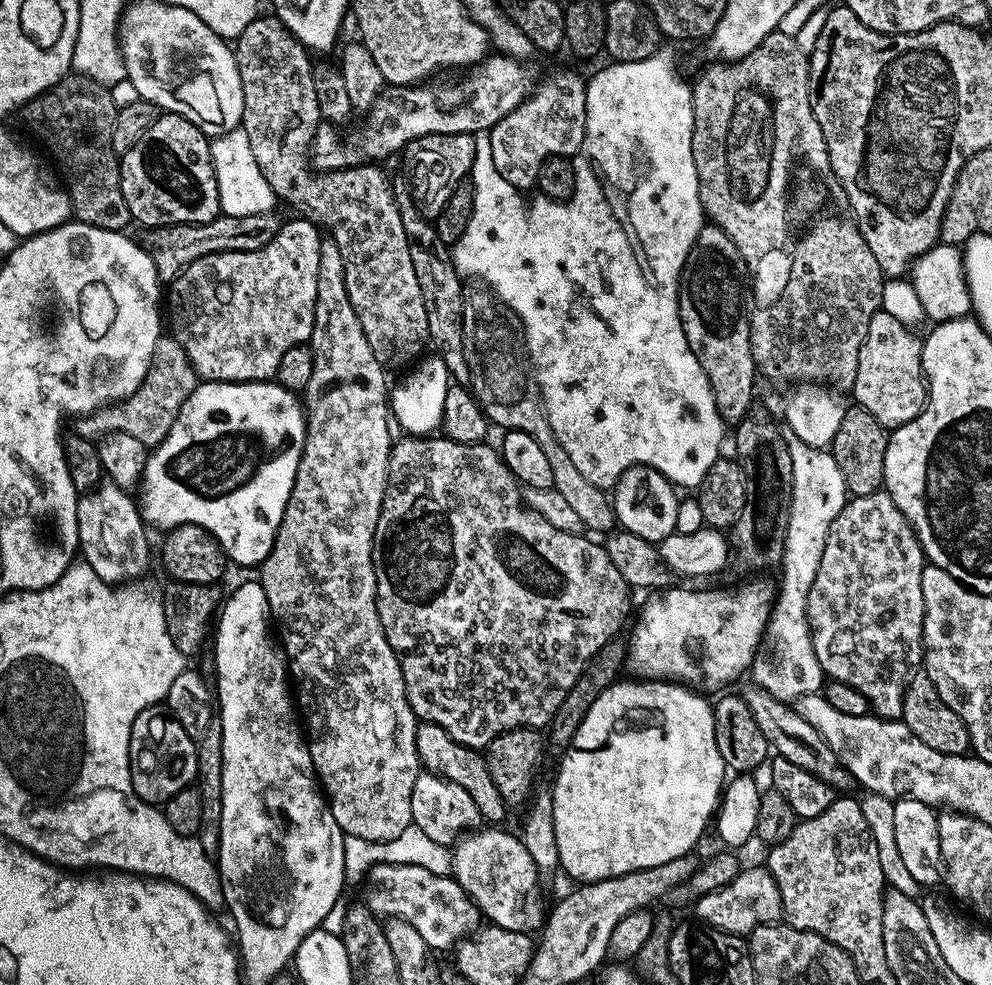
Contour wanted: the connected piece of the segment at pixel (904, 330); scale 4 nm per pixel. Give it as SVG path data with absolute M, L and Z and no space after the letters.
M882 310L876 312L874 318L870 318L870 326L866 330L866 338L858 358L858 374L854 378L850 396L851 399L856 399L853 401L859 407L874 414L874 418L878 418L878 422L886 430L895 430L901 428L906 422L910 422L924 409L928 399L929 385L926 383L923 362L924 346L921 337L919 335L916 337L916 335L913 329L907 328L905 324L898 322L898 318Z

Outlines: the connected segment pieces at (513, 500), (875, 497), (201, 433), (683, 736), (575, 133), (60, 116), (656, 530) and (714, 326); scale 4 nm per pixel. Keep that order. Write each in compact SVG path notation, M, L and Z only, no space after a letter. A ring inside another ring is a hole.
M436 438L403 439L404 440L397 439L395 443L393 443L392 453L388 459L388 493L384 495L382 510L378 514L378 526L374 530L372 561L374 562L374 570L376 571L376 609L380 615L380 621L384 627L386 638L390 642L390 646L399 655L400 669L402 670L402 678L404 679L404 689L408 695L410 706L414 710L416 717L421 721L442 726L442 730L446 730L446 734L450 734L450 738L454 738L454 742L465 744L466 747L477 750L487 749L491 740L515 728L543 729L545 726L551 724L553 714L558 710L558 706L562 706L562 698L566 698L566 694L570 694L570 686L574 686L574 682L578 682L582 670L591 662L592 656L598 654L598 650L602 650L602 646L606 646L606 642L615 640L621 635L620 627L623 626L624 619L628 616L628 584L624 581L624 579L626 579L625 573L620 572L618 566L608 557L608 549L603 543L595 544L594 541L587 540L584 534L558 530L552 526L542 514L538 514L535 508L531 506L526 507L525 501L522 499L522 485L520 481L514 478L514 474L506 466L503 455L501 455L497 449L495 452L495 450L488 445L488 442L460 444L457 440L447 438L441 438L441 440L432 440Z
M881 490L865 496L852 496L844 509L834 518L834 522L828 527L828 537L824 543L824 553L818 564L818 574L811 577L807 585L808 591L808 627L812 630L812 645L814 654L818 654L818 662L822 666L825 677L837 680L840 684L849 684L860 696L868 699L868 704L873 713L881 720L900 720L903 717L902 702L904 701L904 685L909 675L908 659L912 656L912 647L921 643L924 634L924 599L922 598L922 570L926 567L926 557L920 549L920 541L916 533L908 525L908 520L898 506L888 495L887 491Z
M200 382L197 388L185 395L180 405L180 412L170 426L169 432L159 445L147 453L144 461L142 483L139 485L138 507L145 525L163 530L177 528L180 524L197 524L207 529L220 545L224 547L224 555L229 561L241 564L244 568L255 569L263 564L270 554L272 544L276 541L278 526L282 522L282 514L286 510L286 494L290 494L296 467L304 449L304 433L306 431L306 413L298 399L297 393L287 392L280 384L275 382Z
M617 682L610 685L594 706L586 710L586 718L582 726L578 726L578 734L574 734L568 751L563 753L560 769L556 772L556 785L550 789L552 809L554 810L554 834L558 838L559 867L564 868L568 876L573 876L576 882L595 882L609 880L627 872L637 872L650 866L662 866L662 862L670 862L679 856L687 856L696 847L700 837L705 835L707 826L713 819L722 799L722 789L726 784L726 769L722 754L718 754L718 742L714 734L713 705L707 704L691 687L679 682L632 682L623 684Z
M560 72L557 76L549 78L545 84L540 84L536 88L536 93L525 95L524 100L506 118L502 118L487 133L486 147L490 153L490 158L514 187L523 189L524 184L532 184L536 178L536 172L540 168L542 161L548 156L567 156L575 157L579 153L582 142L584 141L584 131L586 130L586 92L588 85L585 77L580 77L576 72Z
M79 74L62 77L53 88L47 88L26 105L33 130L44 139L49 154L56 159L62 180L64 175L75 219L102 230L124 232L133 219L122 194L120 160L112 145L117 111L112 93L105 85Z
M635 464L620 476L614 489L614 507L619 527L626 532L632 532L646 542L659 542L677 531L676 523L680 520L680 500L676 497L677 489L658 469L649 464Z
M718 227L701 228L696 245L688 255L688 263L684 266L684 275L680 277L680 321L682 321L682 330L686 334L686 342L698 358L710 382L716 410L721 420L728 426L739 424L745 413L750 410L754 402L752 383L758 380L750 342L750 312L747 307L744 309L744 296L746 300L746 268L734 242Z

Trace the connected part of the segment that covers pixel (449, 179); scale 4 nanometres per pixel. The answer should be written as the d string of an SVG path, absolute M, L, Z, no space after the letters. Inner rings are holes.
M467 132L462 134L430 134L411 140L403 149L404 168L408 171L407 187L412 189L412 197L418 210L426 218L434 218L450 202L450 194L471 173L476 163L477 141Z

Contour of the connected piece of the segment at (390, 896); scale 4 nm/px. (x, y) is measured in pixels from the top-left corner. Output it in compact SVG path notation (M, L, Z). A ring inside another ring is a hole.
M378 864L372 869L370 880L376 883L376 893L373 894L371 903L381 913L389 912L389 917L410 922L410 926L422 934L429 949L442 947L444 940L459 941L464 938L459 936L466 935L471 928L481 927L480 909L451 875L439 876L430 870L422 870L422 866L409 864Z

